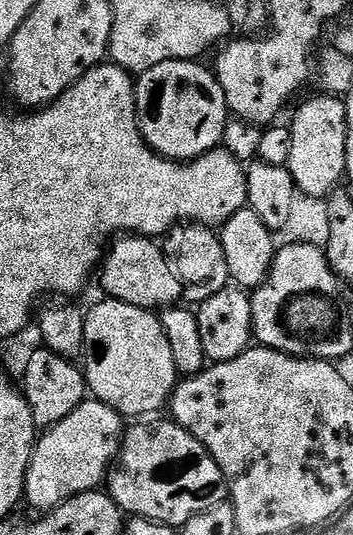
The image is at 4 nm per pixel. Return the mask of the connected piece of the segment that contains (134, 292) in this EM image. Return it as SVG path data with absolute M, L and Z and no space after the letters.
M129 236L124 241L122 246L115 247L114 245L108 251L99 270L101 286L106 290L106 295L109 298L117 298L121 302L152 311L180 303L183 298L182 281L162 253L162 247L149 236Z

